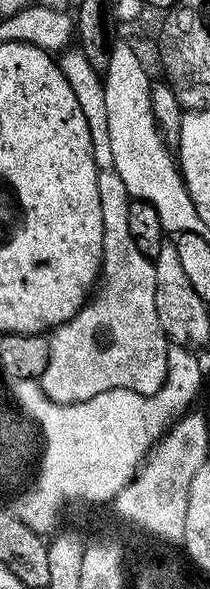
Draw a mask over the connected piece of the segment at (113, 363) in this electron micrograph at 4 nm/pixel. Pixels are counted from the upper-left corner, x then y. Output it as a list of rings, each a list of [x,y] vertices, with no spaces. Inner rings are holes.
[[[101,171],[98,174],[98,197],[102,201],[102,274],[89,302],[77,315],[67,319],[51,332],[50,361],[38,380],[39,390],[55,403],[85,403],[98,393],[110,389],[130,389],[134,393],[153,395],[164,387],[168,376],[168,348],[170,340],[158,321],[158,309],[154,305],[156,292],[156,264],[138,253],[138,245],[130,237],[130,225],[126,225],[130,196],[122,177],[116,171]]]

